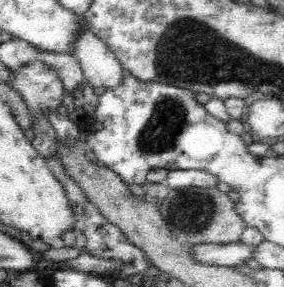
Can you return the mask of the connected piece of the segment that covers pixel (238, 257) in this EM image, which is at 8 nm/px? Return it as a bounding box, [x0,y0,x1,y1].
[190,242,255,268]

